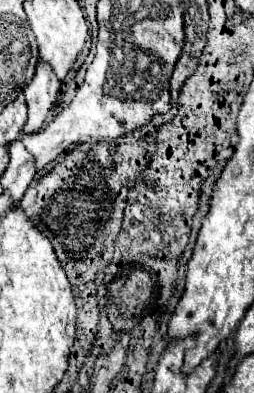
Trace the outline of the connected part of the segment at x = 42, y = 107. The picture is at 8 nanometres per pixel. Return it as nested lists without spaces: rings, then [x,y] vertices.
[[[46,62],[36,64],[36,72],[30,84],[24,88],[24,98],[28,104],[28,122],[22,130],[22,134],[40,130],[44,120],[48,118],[50,108],[56,104],[60,94],[60,82],[52,68],[48,68]]]

